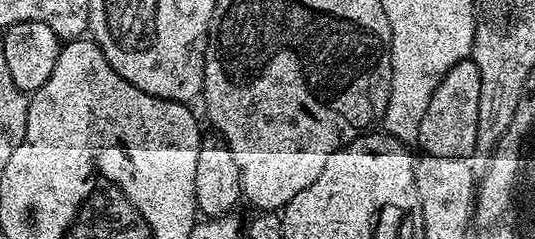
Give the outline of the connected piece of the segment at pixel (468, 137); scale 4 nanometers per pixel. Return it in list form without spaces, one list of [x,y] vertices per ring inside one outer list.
[[[471,58],[457,62],[440,78],[419,127],[418,143],[423,144],[422,151],[426,155],[460,159],[470,157],[475,152],[480,93],[481,75]]]

